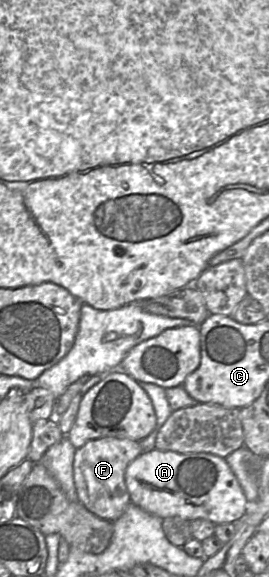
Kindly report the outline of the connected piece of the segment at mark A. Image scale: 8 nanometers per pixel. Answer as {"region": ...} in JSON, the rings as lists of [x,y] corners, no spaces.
{"region":[[[143,452],[127,466],[125,484],[133,504],[161,519],[179,516],[189,521],[206,519],[216,525],[234,523],[248,504],[225,459],[210,453]]]}

